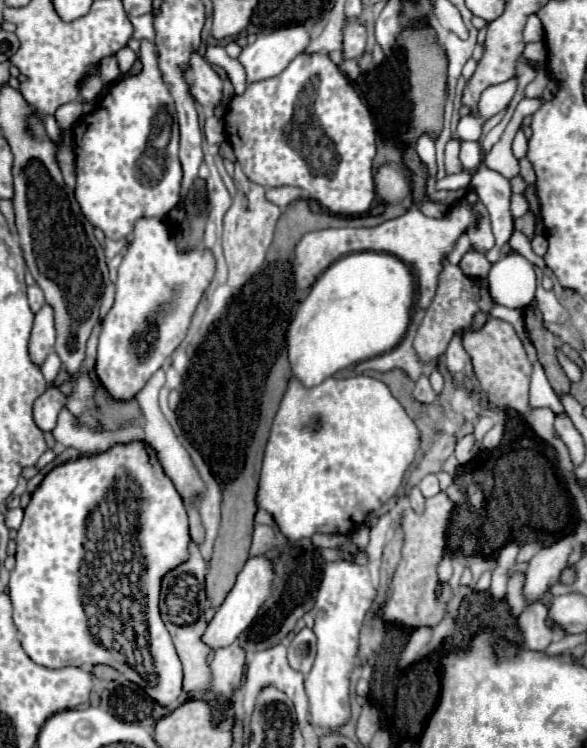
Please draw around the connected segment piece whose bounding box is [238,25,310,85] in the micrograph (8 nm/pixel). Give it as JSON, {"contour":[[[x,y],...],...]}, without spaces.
{"contour":[[[302,25],[258,35],[258,39],[252,45],[246,45],[238,55],[238,61],[246,71],[246,85],[280,75],[288,63],[306,49],[308,41],[308,29]]]}

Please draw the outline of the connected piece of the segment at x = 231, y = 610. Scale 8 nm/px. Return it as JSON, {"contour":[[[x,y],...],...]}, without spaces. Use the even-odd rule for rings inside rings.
{"contour":[[[266,555],[250,557],[250,559],[246,561],[244,569],[240,571],[234,589],[228,593],[228,597],[224,599],[224,603],[218,607],[214,619],[208,623],[202,641],[204,641],[210,649],[222,649],[222,647],[232,645],[232,643],[238,639],[238,635],[250,627],[250,623],[254,621],[254,617],[256,617],[258,609],[262,607],[262,603],[270,597],[272,587],[274,587],[274,585],[272,585],[274,579],[276,579],[274,563],[272,563]]]}

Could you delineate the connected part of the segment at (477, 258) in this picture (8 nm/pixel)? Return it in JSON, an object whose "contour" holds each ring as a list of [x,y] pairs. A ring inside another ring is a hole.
{"contour":[[[472,251],[472,253],[466,253],[460,261],[460,267],[462,271],[472,277],[472,279],[486,279],[486,275],[490,273],[490,267],[492,263],[484,257],[484,253],[478,253],[478,251]]]}

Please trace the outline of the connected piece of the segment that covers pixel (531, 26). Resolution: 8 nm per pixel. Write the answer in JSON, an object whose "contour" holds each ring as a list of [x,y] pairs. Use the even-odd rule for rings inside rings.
{"contour":[[[530,15],[523,29],[523,40],[530,43],[530,41],[542,41],[542,39],[544,39],[544,31],[542,31],[540,19],[538,15]]]}

